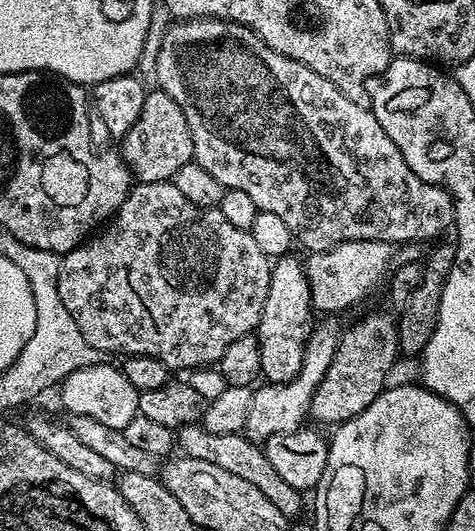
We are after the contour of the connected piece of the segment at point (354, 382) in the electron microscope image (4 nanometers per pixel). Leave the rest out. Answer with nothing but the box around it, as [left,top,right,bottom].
[311,312,398,426]

